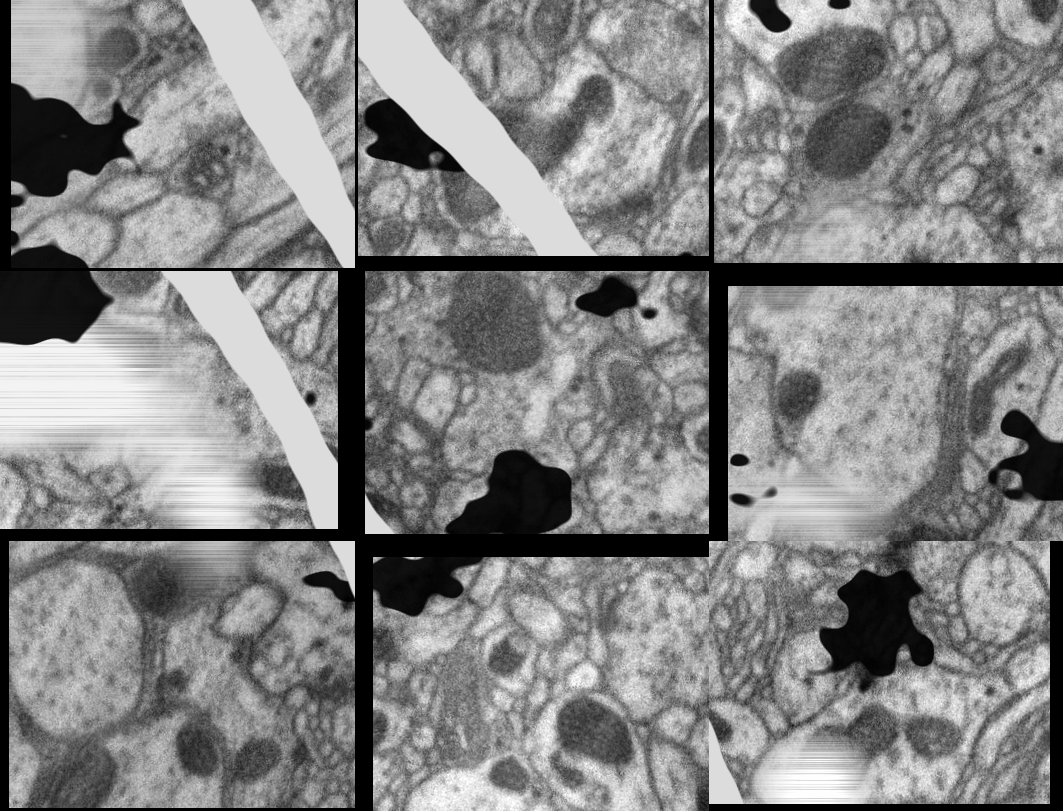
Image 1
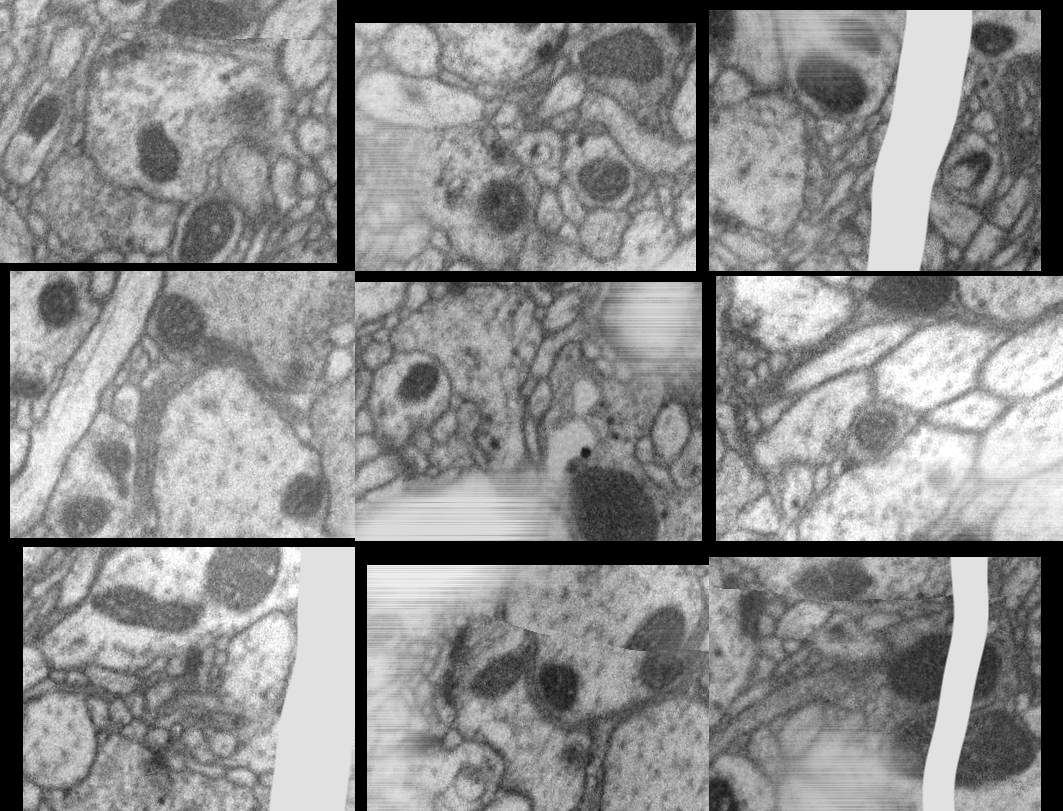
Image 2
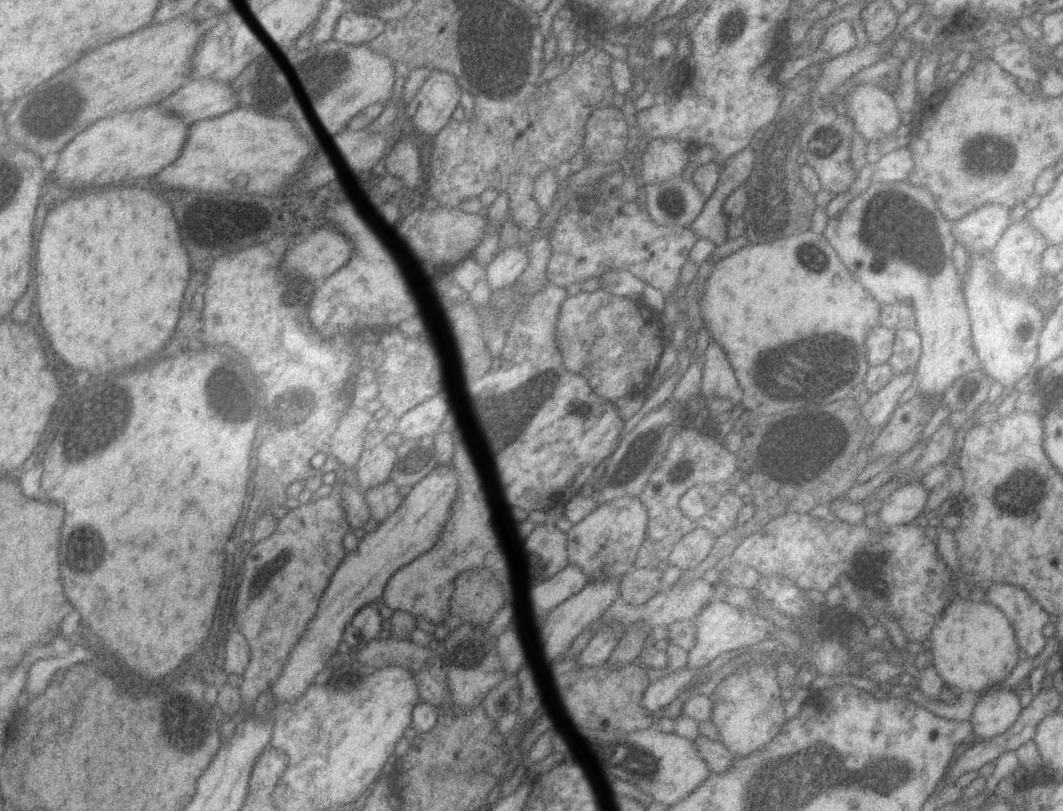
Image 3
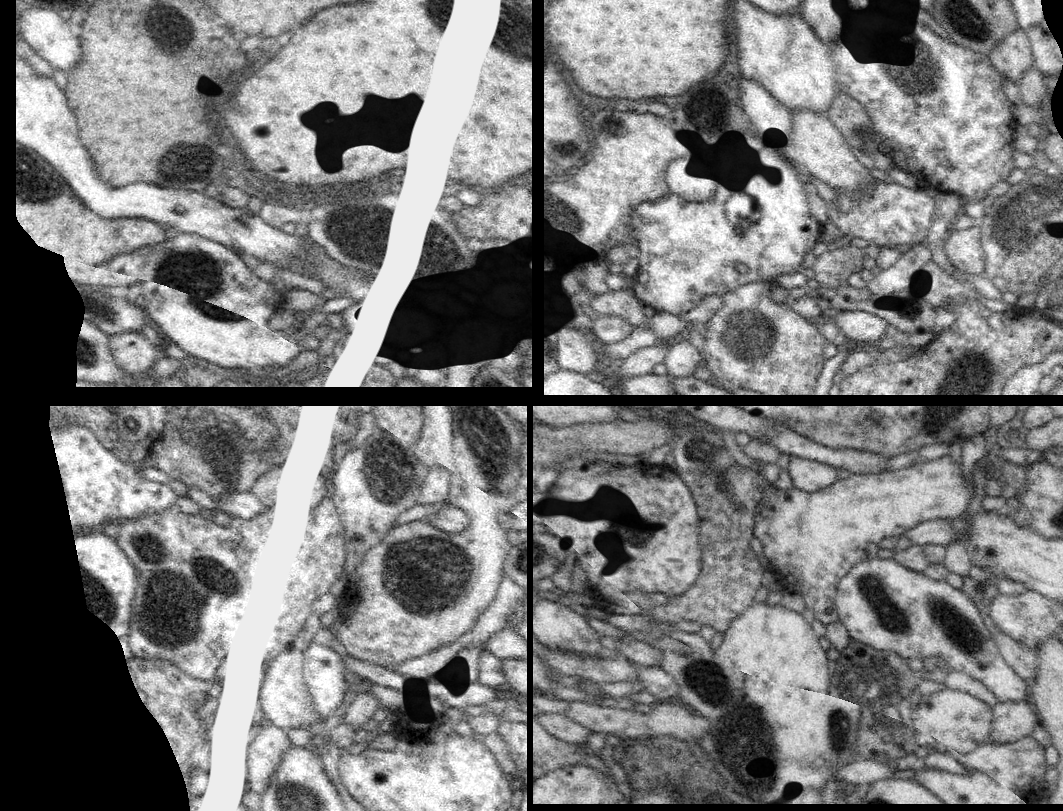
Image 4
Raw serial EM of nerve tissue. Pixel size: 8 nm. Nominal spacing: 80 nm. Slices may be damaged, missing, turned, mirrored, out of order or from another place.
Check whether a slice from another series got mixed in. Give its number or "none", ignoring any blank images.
none

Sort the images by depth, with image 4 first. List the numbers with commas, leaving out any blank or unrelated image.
4, 2, 1, 3

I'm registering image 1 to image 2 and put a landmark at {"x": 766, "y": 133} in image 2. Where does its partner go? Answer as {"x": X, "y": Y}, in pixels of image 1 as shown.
{"x": 654, "y": 670}

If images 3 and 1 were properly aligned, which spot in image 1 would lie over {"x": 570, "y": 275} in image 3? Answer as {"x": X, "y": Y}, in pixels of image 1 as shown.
{"x": 624, "y": 523}

